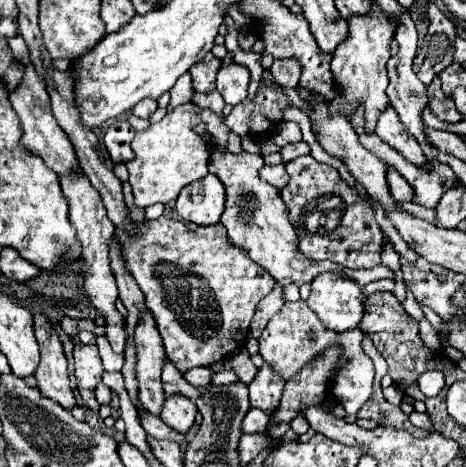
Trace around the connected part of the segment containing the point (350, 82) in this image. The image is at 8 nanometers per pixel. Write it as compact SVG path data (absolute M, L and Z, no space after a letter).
M375 3L371 5L369 15L349 17L347 23L349 23L347 43L343 43L343 47L339 47L339 51L335 51L333 61L331 61L331 73L333 73L333 81L335 81L339 95L335 99L327 101L327 107L329 107L331 115L343 115L349 121L355 115L357 107L363 107L365 131L373 133L379 115L389 107L389 99L385 93L385 89L389 85L389 77L387 77L385 65L391 57L389 43L393 39L395 25L387 21L387 15L383 15L379 11L379 7L375 7Z

